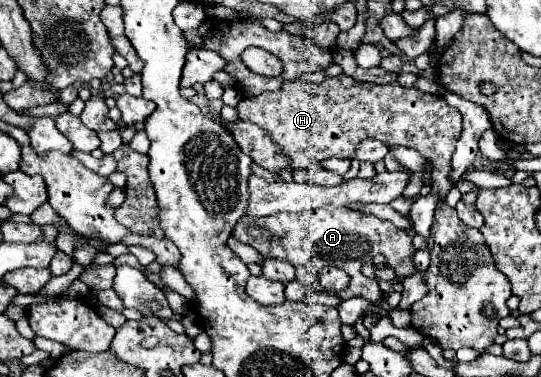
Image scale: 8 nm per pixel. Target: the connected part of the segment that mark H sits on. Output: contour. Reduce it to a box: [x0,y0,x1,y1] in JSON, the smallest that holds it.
[237,75,461,205]

